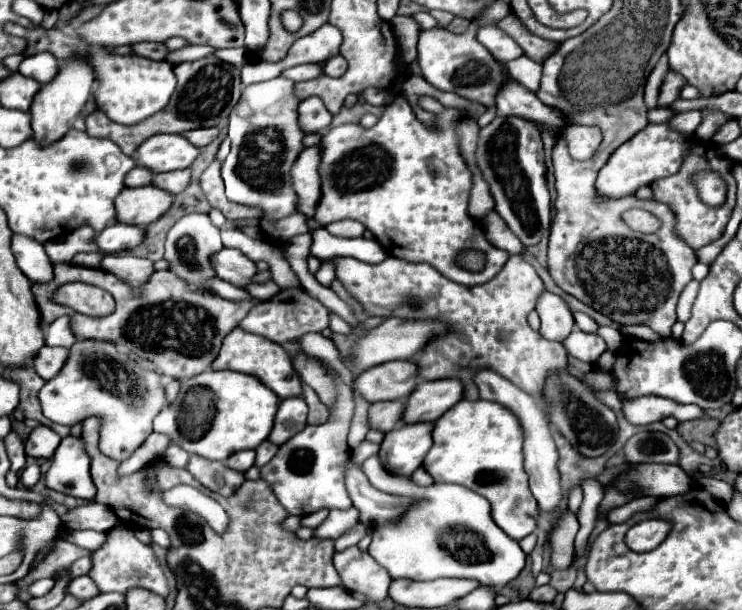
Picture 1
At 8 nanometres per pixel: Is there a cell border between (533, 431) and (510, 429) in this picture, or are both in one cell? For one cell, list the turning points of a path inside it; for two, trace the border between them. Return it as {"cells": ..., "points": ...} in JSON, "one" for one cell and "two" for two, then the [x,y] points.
{"cells":"two","points":[[479,398],[503,405],[518,418],[523,431],[523,466],[529,477],[530,491],[536,498],[540,511]]}

